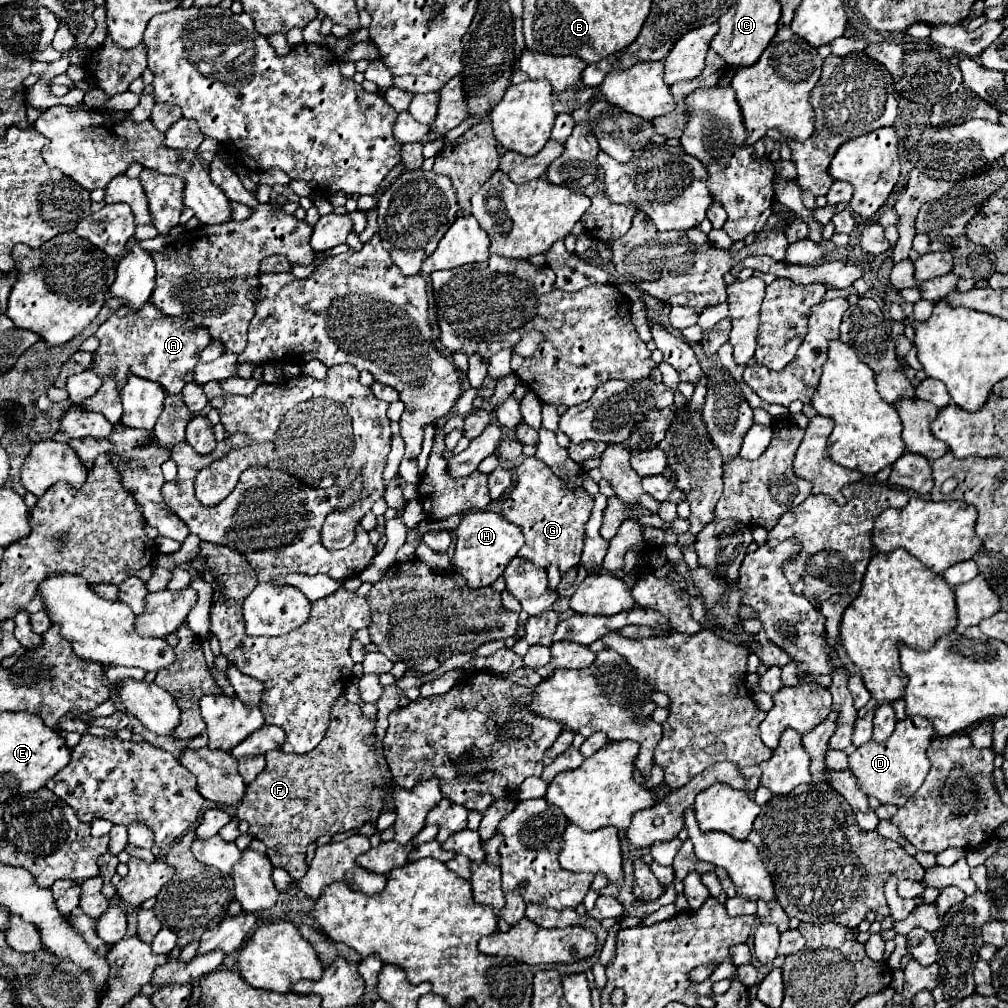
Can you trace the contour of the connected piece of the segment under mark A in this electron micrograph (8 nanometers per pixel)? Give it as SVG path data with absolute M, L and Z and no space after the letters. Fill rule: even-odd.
M152 301L142 305L140 311L122 305L98 327L94 337L100 341L100 347L94 351L88 371L96 373L102 381L114 377L118 391L126 383L126 377L138 375L160 383L168 393L180 393L186 383L194 381L192 373L200 361L200 353L212 341L206 327L194 327L190 319L164 315L156 305L152 305Z

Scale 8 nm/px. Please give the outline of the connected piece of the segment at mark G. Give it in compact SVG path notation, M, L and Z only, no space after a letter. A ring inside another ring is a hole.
M526 457L516 469L516 485L510 491L508 499L502 503L504 517L518 525L524 533L524 547L518 551L518 557L530 561L536 567L558 565L560 575L566 575L580 563L586 523L592 511L592 495L584 487L570 487L562 477L538 461L536 457Z

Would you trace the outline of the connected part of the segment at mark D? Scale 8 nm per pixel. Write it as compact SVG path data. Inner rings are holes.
M906 717L904 721L896 723L894 733L882 741L868 741L862 747L858 747L848 757L848 769L856 777L860 791L864 791L868 797L876 797L880 803L890 803L902 807L914 791L924 781L930 761L926 757L926 749L932 741L934 727L924 717Z

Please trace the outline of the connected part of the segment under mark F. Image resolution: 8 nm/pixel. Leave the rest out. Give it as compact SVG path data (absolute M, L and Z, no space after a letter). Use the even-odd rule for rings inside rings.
M340 695L330 711L330 725L316 749L304 755L284 755L284 751L274 749L266 755L266 767L246 787L246 797L238 805L236 817L250 825L248 833L260 839L266 849L268 857L274 867L286 869L296 881L304 877L308 871L304 859L306 849L324 833L346 833L350 829L360 829L366 823L376 823L384 811L396 813L394 807L394 783L390 783L384 775L386 771L380 767L376 759L374 745L368 745L366 739L376 733L376 721L370 721L358 705L350 703L344 695Z

